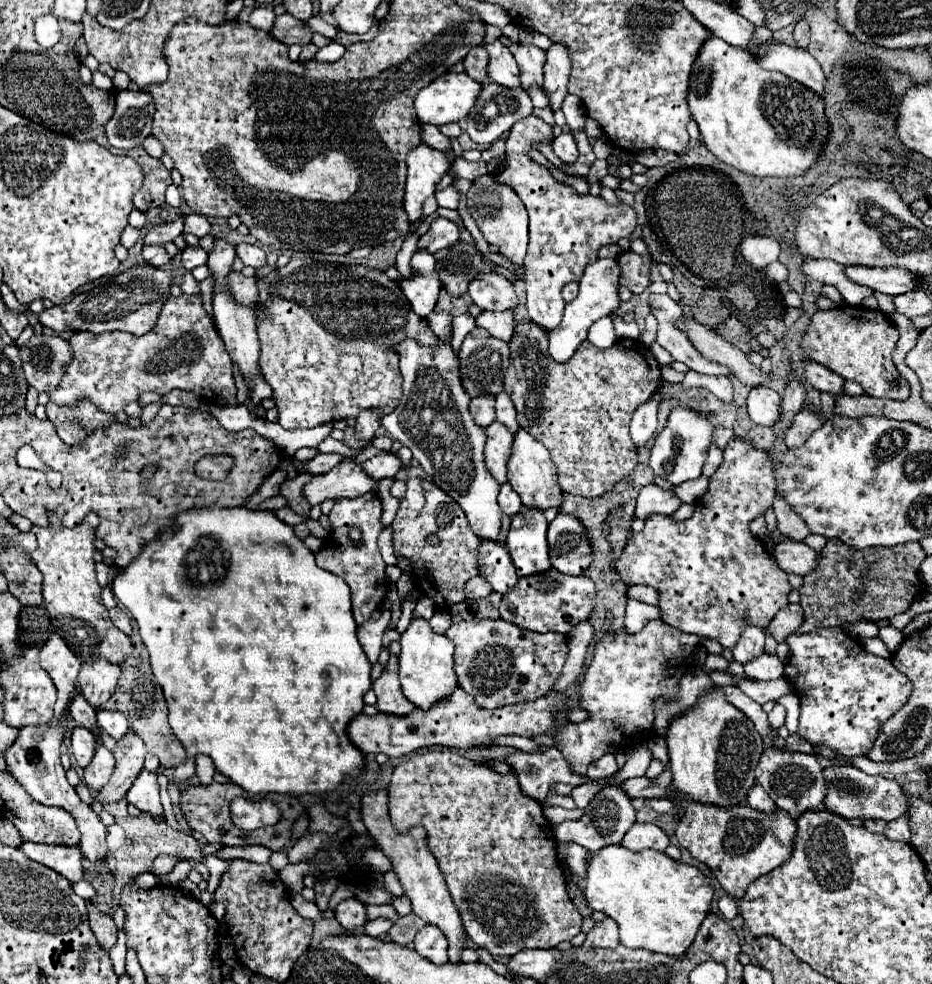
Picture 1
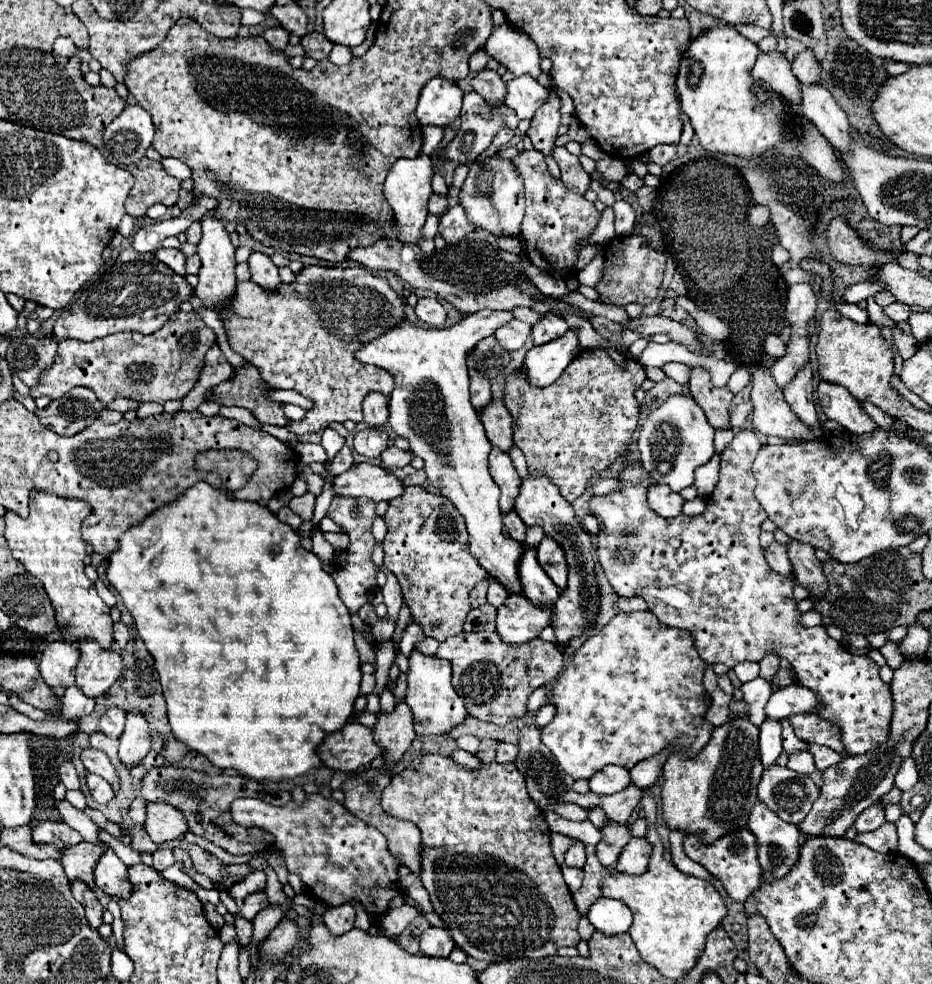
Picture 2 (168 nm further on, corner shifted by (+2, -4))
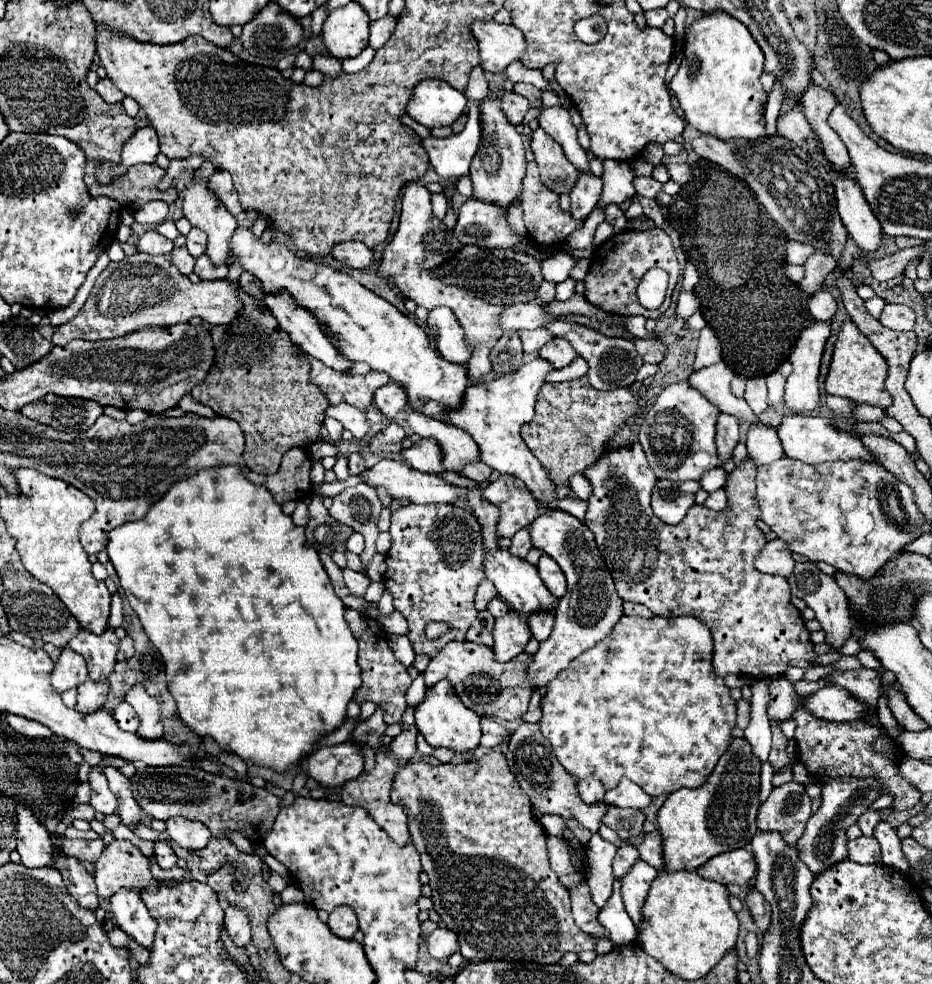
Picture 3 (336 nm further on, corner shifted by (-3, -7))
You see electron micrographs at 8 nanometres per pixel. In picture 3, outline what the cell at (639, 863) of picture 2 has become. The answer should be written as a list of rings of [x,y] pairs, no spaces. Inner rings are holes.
[[[637,860],[631,868],[631,872],[627,872],[623,878],[621,878],[621,892],[623,892],[623,902],[625,902],[625,908],[629,912],[629,916],[633,918],[637,930],[639,930],[639,920],[641,920],[641,906],[643,906],[643,900],[649,892],[649,886],[651,882],[655,880],[657,876],[657,870],[647,864],[645,860]]]

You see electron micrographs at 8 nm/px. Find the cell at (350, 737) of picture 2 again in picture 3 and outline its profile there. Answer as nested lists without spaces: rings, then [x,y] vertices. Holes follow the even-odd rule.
[[[355,742],[317,748],[307,760],[307,774],[327,788],[341,786],[363,772],[363,752]]]

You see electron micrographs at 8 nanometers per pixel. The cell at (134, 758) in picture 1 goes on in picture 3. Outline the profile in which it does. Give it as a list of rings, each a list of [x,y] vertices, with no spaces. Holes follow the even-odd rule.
[[[133,686],[125,698],[137,712],[141,724],[137,734],[145,740],[159,740],[163,736],[163,722],[159,704],[145,692],[143,686]]]

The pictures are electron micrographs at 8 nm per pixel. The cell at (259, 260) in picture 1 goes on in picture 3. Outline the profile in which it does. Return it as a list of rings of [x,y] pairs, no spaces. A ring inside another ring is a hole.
[[[277,292],[277,296],[267,294],[265,304],[273,312],[281,328],[285,328],[285,332],[291,336],[291,340],[307,354],[339,372],[347,372],[351,368],[351,362],[335,352],[317,320],[313,320],[313,314],[297,308],[297,304],[289,300],[287,292]]]

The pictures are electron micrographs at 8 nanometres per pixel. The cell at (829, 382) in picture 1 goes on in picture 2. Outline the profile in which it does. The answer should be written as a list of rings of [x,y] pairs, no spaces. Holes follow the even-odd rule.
[[[820,381],[818,399],[826,417],[842,427],[848,427],[850,433],[874,435],[878,431],[878,425],[864,413],[862,405],[848,393],[848,389]]]

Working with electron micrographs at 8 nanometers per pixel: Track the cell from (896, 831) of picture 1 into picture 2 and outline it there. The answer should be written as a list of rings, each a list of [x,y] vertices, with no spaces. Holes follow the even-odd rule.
[[[882,823],[876,831],[858,833],[854,841],[862,843],[862,845],[870,847],[872,851],[878,851],[878,853],[894,853],[896,851],[896,841],[898,841],[896,825],[894,823]]]

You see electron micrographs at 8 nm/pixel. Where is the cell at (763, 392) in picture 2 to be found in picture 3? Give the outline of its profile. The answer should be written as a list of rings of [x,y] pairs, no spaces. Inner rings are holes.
[[[783,416],[781,424],[775,428],[781,442],[785,456],[801,460],[805,464],[821,464],[827,460],[851,460],[851,458],[861,458],[861,460],[873,460],[873,456],[865,450],[859,438],[851,436],[845,430],[839,430],[829,418],[813,418],[813,416]]]

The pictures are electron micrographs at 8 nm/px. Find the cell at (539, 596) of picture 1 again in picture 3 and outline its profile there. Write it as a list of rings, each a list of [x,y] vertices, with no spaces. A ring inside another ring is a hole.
[[[509,610],[505,616],[501,616],[501,620],[497,620],[497,630],[501,632],[493,632],[493,638],[495,638],[493,650],[497,660],[503,660],[503,662],[521,654],[527,642],[531,640],[529,622],[517,610]]]

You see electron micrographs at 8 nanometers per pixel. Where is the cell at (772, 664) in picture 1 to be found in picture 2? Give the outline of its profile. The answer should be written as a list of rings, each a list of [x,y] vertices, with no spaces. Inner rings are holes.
[[[758,677],[754,681],[748,681],[742,685],[742,693],[744,693],[744,701],[748,705],[748,721],[756,727],[760,727],[764,721],[766,721],[766,713],[764,713],[764,707],[772,695],[770,691],[770,685]]]

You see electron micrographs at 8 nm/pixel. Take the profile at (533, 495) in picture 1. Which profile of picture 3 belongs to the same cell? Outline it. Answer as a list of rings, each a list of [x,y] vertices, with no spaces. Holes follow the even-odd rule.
[[[541,508],[529,532],[533,546],[549,554],[567,578],[567,594],[557,604],[553,632],[549,640],[541,642],[529,666],[531,684],[541,688],[547,686],[563,668],[567,668],[573,658],[611,634],[613,626],[623,616],[623,600],[615,592],[611,572],[607,572],[605,560],[597,550],[593,532],[581,520],[557,508]]]

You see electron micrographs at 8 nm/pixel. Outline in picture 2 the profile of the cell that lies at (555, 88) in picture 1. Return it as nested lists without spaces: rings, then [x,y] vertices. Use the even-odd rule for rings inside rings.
[[[550,87],[548,91],[550,91],[550,99],[544,103],[544,107],[536,111],[532,125],[526,131],[534,149],[544,155],[552,155],[554,141],[558,137],[558,127],[560,127],[560,99],[556,97],[554,87]]]

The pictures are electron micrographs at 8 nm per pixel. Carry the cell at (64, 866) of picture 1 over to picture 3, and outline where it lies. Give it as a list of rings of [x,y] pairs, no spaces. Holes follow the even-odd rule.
[[[113,840],[95,862],[95,884],[101,898],[109,898],[119,888],[145,890],[157,886],[149,872],[149,860],[129,840]]]

